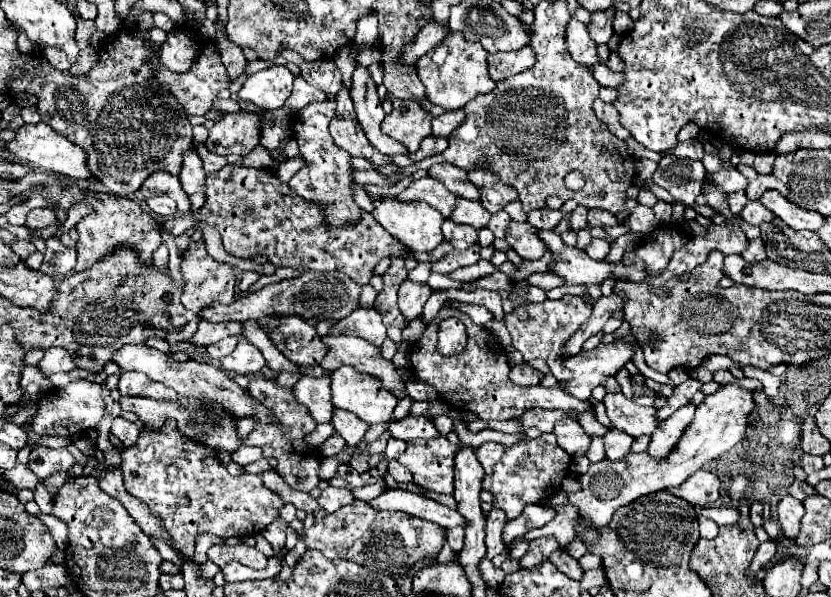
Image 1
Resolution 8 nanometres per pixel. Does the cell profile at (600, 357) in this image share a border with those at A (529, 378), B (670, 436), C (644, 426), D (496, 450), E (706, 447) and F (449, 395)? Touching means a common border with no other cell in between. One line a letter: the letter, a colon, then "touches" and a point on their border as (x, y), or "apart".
A: apart
B: apart
C: touches (607, 377)
D: apart
E: apart
F: touches (574, 396)

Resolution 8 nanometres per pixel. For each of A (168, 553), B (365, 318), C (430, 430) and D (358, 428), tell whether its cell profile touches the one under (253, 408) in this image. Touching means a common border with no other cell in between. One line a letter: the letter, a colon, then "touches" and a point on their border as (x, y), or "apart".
A: apart
B: apart
C: apart
D: apart

